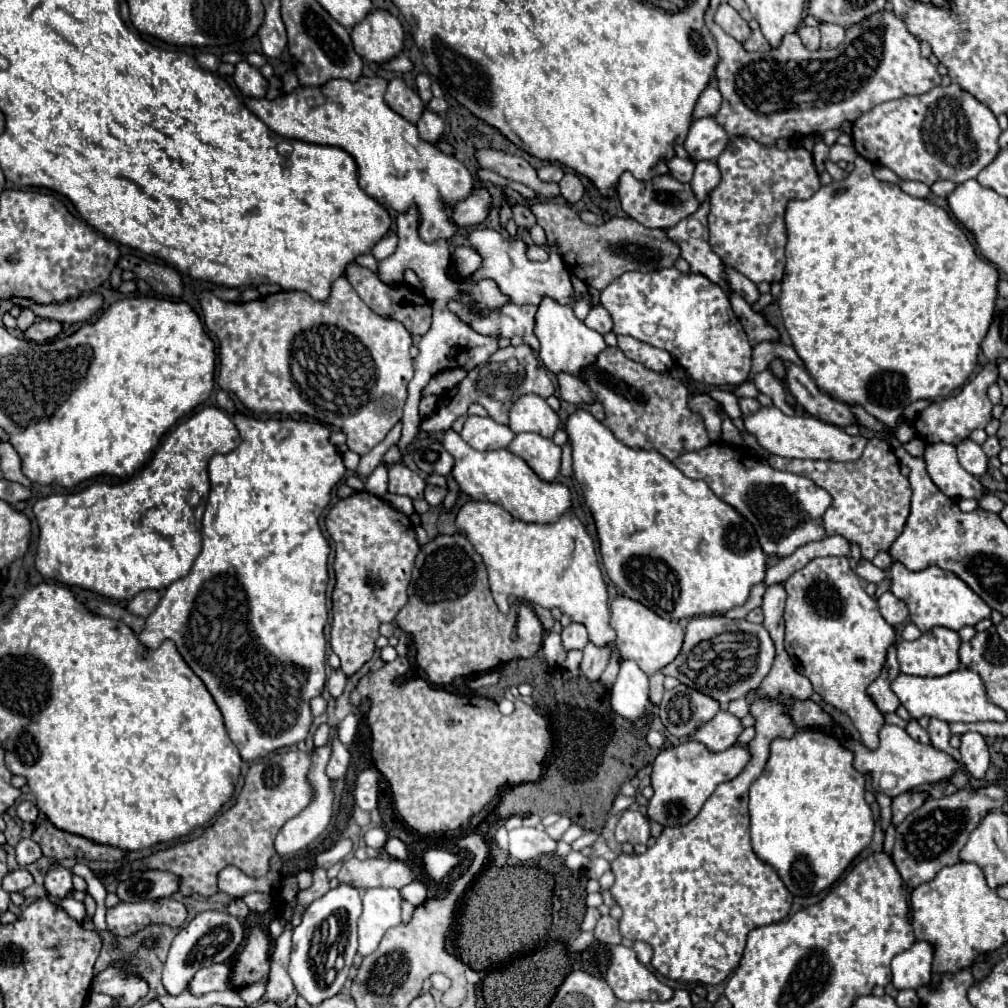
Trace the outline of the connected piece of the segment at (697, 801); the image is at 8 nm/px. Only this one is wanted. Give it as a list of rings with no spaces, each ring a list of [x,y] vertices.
[[[686,741],[678,747],[664,749],[656,757],[652,769],[654,795],[648,803],[648,817],[652,821],[662,823],[664,827],[684,825],[692,821],[698,815],[704,801],[714,793],[714,789],[720,783],[734,779],[744,769],[748,759],[750,755],[746,747],[728,747],[726,751],[710,753],[702,743],[696,741]]]

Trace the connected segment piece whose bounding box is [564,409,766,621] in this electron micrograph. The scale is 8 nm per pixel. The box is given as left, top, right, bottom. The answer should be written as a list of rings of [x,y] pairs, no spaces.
[[[578,409],[564,425],[572,439],[574,477],[582,487],[586,505],[592,511],[602,563],[612,583],[634,601],[640,601],[656,615],[680,621],[698,615],[722,615],[732,607],[744,605],[752,587],[766,575],[766,557],[758,545],[752,525],[728,503],[720,501],[704,481],[684,477],[658,451],[630,449],[612,431],[596,421],[588,411]]]

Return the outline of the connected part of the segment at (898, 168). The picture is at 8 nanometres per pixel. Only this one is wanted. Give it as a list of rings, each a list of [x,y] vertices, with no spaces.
[[[950,83],[948,87],[936,85],[922,95],[906,95],[896,101],[880,103],[852,123],[852,143],[860,157],[892,169],[902,181],[920,181],[926,185],[942,179],[954,183],[974,179],[996,157],[996,151],[1000,151],[998,137],[1000,127],[992,111],[956,83]]]

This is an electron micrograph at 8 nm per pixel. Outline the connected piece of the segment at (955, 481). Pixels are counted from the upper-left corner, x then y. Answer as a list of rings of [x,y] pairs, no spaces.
[[[930,443],[924,449],[924,461],[934,485],[952,499],[980,499],[982,485],[958,463],[956,449],[948,443]]]

